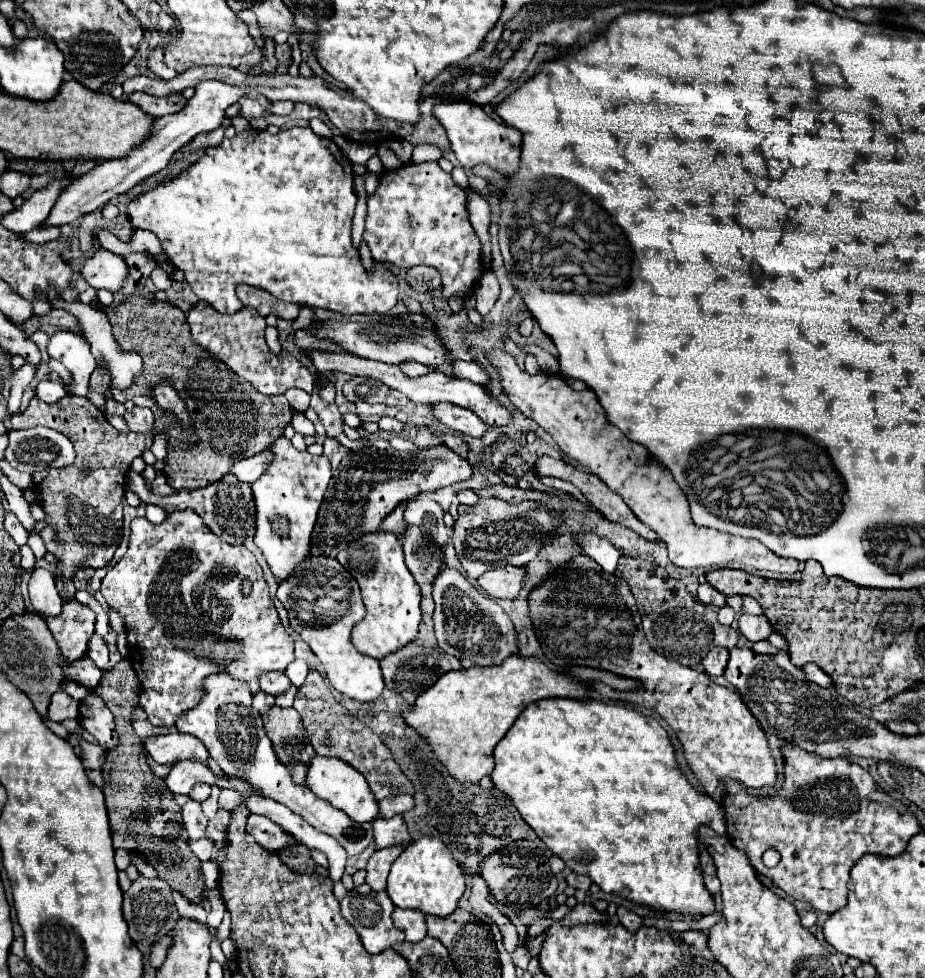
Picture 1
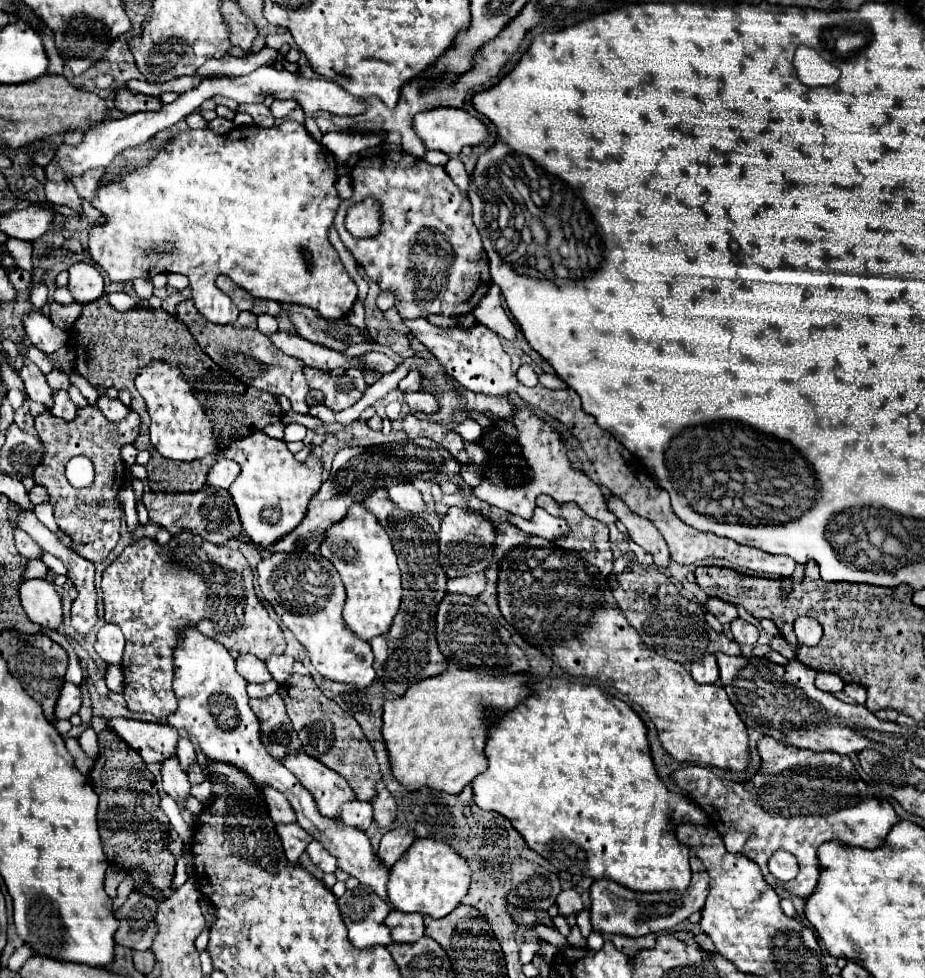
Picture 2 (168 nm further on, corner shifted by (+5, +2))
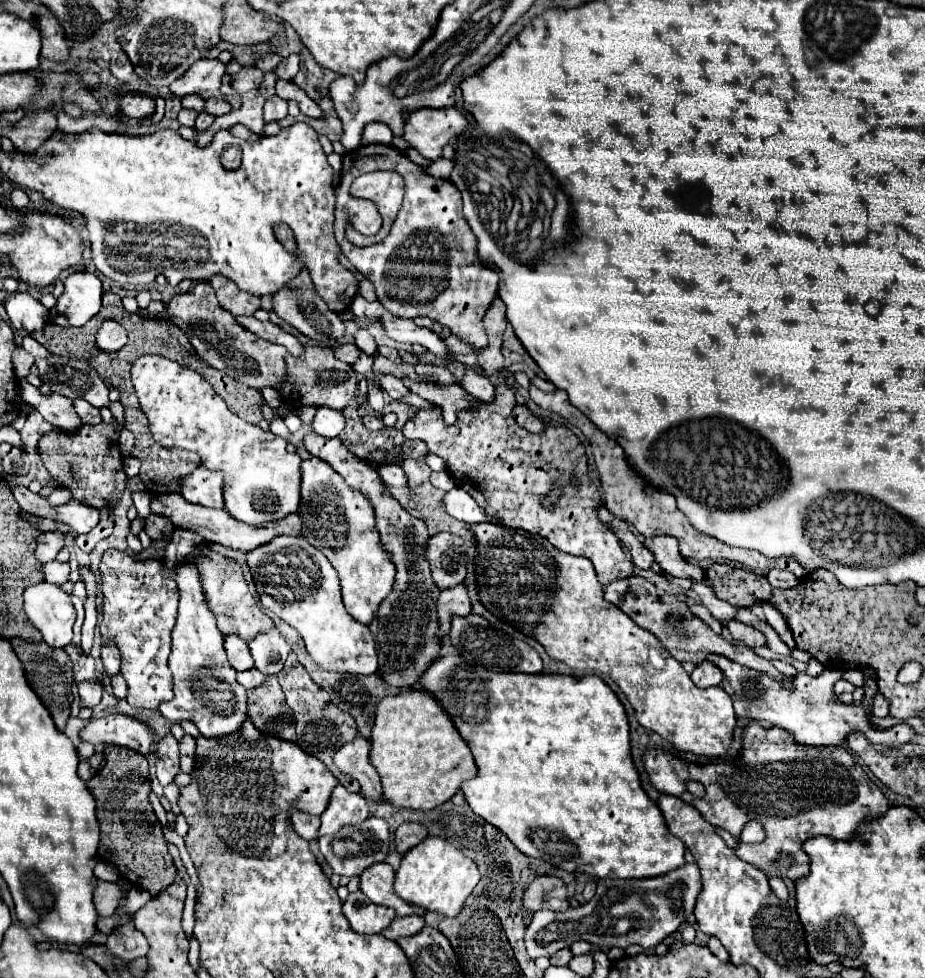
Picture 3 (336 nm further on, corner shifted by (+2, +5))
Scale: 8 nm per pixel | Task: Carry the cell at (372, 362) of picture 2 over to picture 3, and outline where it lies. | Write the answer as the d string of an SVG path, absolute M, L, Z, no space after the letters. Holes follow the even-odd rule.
M342 344L342 346L334 346L332 348L336 358L342 360L342 362L348 362L348 364L354 364L360 356L360 348L356 348L354 344Z

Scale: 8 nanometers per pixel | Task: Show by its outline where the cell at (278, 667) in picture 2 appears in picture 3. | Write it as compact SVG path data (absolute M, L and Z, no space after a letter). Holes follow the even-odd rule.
M276 628L258 632L252 640L248 640L248 650L252 654L254 668L264 676L278 674L282 670L282 664L286 662L286 656L290 654L290 646Z

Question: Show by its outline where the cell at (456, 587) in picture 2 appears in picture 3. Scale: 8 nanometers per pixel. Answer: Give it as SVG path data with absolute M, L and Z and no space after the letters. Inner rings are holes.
M460 584L456 588L442 590L436 600L436 612L438 612L438 638L442 640L450 632L452 616L470 614L470 600L468 600L466 586Z

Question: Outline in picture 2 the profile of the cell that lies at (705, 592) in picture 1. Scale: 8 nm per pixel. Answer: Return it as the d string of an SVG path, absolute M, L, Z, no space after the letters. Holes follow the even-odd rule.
M707 597L707 601L703 603L703 607L713 613L723 625L725 623L731 623L735 617L737 617L737 607L733 603L727 603L727 601L721 601L717 597Z

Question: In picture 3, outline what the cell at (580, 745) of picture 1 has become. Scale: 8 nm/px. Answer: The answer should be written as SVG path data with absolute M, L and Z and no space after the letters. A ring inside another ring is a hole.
M446 654L446 656L438 656L428 666L428 670L422 672L422 676L414 684L414 688L420 688L420 690L432 694L438 700L442 710L448 712L448 716L450 716L454 728L460 732L462 740L472 750L478 772L472 780L466 780L460 786L468 806L472 808L474 814L484 818L488 824L500 828L500 832L504 832L504 836L508 836L512 840L512 844L516 844L516 848L520 852L524 852L526 856L540 858L566 872L586 872L586 874L592 874L598 878L652 878L652 876L670 872L670 870L676 870L684 864L686 846L674 834L668 832L662 812L658 810L658 806L654 802L650 802L646 792L640 788L638 772L630 758L626 712L624 712L620 700L616 698L616 694L602 682L600 676L574 678L574 676L560 676L560 674L512 674L512 672L502 674L502 672L486 670L476 664L468 664L458 654Z

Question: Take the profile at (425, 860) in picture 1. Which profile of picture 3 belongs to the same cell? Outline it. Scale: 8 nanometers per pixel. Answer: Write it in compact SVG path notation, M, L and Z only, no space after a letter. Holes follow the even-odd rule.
M428 836L402 856L402 864L396 872L394 890L402 900L416 904L424 910L436 910L444 916L456 916L462 910L466 898L472 894L478 880L480 872L474 860L464 856L448 840Z

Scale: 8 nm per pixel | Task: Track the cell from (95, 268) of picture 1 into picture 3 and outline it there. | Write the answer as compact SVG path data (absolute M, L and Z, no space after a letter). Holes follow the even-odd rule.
M72 272L64 280L64 292L50 308L48 322L62 328L80 328L100 310L102 282L90 272Z

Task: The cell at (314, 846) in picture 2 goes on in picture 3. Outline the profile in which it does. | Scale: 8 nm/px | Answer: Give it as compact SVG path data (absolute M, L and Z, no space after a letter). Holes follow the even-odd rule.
M366 818L360 824L352 824L352 826L344 826L338 834L332 836L324 836L324 846L320 846L326 862L330 864L330 868L334 870L334 874L338 876L360 876L366 868L384 862L392 850L392 836L390 836L390 828L386 824L386 820L382 818Z

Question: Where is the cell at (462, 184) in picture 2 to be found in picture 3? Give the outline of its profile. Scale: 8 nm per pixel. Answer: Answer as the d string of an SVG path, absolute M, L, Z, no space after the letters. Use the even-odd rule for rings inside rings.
M438 158L432 164L428 164L424 168L424 172L428 172L430 176L438 176L438 178L448 178L448 172L452 172L452 160L444 160Z

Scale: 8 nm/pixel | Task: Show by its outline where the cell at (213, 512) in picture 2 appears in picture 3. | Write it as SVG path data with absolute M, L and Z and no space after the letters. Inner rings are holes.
M148 516L144 524L144 530L152 540L160 540L164 534L172 532L172 528L174 526L170 524L170 520L164 520L164 516Z

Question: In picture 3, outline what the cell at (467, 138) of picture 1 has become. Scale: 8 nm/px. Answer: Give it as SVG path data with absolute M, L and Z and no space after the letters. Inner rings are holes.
M456 108L414 110L406 120L404 136L394 136L392 146L400 152L414 148L420 156L436 160L440 158L442 146L454 140L466 128L466 122L468 120Z

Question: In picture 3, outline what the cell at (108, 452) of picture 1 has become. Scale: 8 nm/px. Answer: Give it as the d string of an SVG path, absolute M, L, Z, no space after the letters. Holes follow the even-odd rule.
M102 422L96 426L84 424L74 436L66 436L58 430L52 430L50 434L42 436L42 440L38 442L38 450L46 470L52 474L58 486L68 488L72 492L72 498L102 510L104 504L116 506L126 486L122 454L118 448L120 430L122 428L116 422Z

